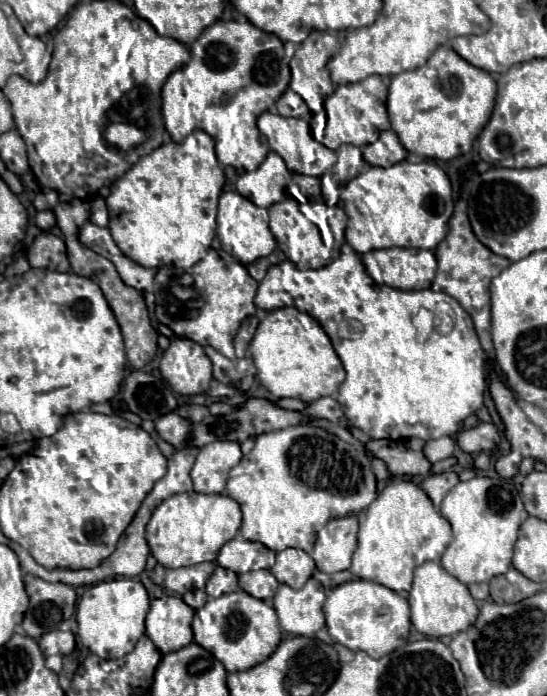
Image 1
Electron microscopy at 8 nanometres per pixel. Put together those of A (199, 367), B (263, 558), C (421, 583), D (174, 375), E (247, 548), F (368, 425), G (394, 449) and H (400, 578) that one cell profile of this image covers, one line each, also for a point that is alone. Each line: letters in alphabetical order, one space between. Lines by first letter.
A D
B E
C
F
G
H

